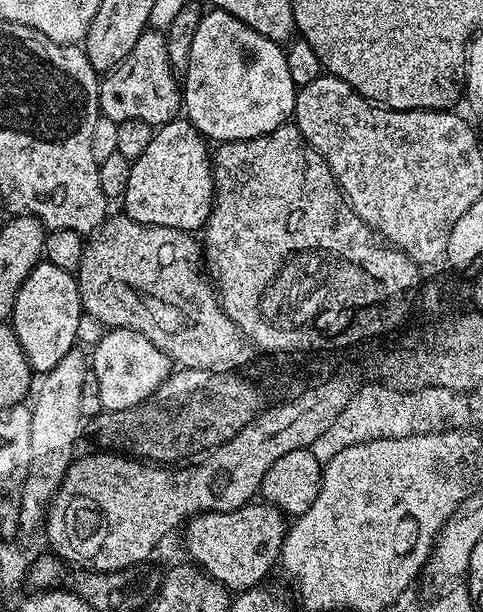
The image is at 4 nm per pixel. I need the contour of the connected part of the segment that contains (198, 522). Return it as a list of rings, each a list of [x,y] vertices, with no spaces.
[[[250,502],[243,508],[230,512],[201,512],[184,525],[185,552],[190,561],[202,572],[215,578],[230,593],[245,592],[249,588],[258,587],[261,580],[272,568],[278,567],[281,559],[281,547],[287,533],[287,517],[285,513],[264,502]]]

